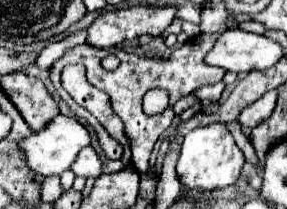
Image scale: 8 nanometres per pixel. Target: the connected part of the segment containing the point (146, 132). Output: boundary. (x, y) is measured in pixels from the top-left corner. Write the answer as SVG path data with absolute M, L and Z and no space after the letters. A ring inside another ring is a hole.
M198 35L198 37L190 39L190 41L186 41L184 45L174 47L170 59L164 59L164 61L160 61L160 59L148 59L148 57L138 57L138 55L130 55L130 53L120 51L118 47L96 49L96 47L90 47L90 45L84 43L84 45L76 45L76 47L72 47L72 49L66 49L66 53L52 65L52 69L50 69L50 79L52 79L54 87L56 87L56 93L60 95L62 101L66 101L66 105L70 107L70 111L72 111L76 117L82 117L82 119L96 131L104 155L106 155L108 159L120 159L120 155L122 155L120 143L114 141L114 139L104 131L104 127L96 121L96 117L92 117L86 109L78 107L78 103L74 103L74 99L72 99L72 97L62 89L62 85L60 85L60 73L62 73L62 69L64 69L66 65L70 65L70 63L82 63L82 65L86 67L88 83L94 85L96 89L108 93L114 113L116 113L116 115L122 119L122 123L124 123L124 133L126 133L126 137L128 137L128 141L130 141L130 149L132 149L132 163L134 163L134 167L136 167L140 173L146 173L146 171L150 169L149 159L150 153L152 153L152 147L154 147L156 139L172 125L174 111L168 107L168 109L166 109L164 113L160 113L160 115L152 115L152 117L146 115L146 113L142 111L142 97L144 97L144 93L150 91L150 89L156 89L156 87L158 87L158 89L166 89L168 95L170 95L170 105L174 105L180 97L192 93L194 89L198 89L198 87L202 87L202 85L206 85L206 83L218 83L218 81L224 77L224 71L218 69L218 67L210 67L210 65L204 63L206 53L212 49L212 45L216 43L216 39L218 39L218 35ZM110 53L120 59L120 65L118 65L114 71L104 71L102 65L100 65L100 61L102 61L106 55L110 55Z

